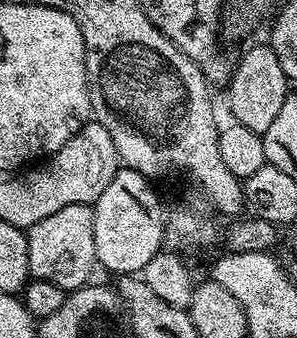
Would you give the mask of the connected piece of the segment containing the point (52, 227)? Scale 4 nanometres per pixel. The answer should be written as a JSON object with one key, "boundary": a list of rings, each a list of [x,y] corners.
{"boundary":[[[72,203],[53,215],[40,219],[32,228],[25,230],[28,243],[28,267],[30,277],[36,281],[56,283],[67,291],[81,289],[91,280],[94,269],[99,268],[96,255],[96,219],[93,205]]]}

